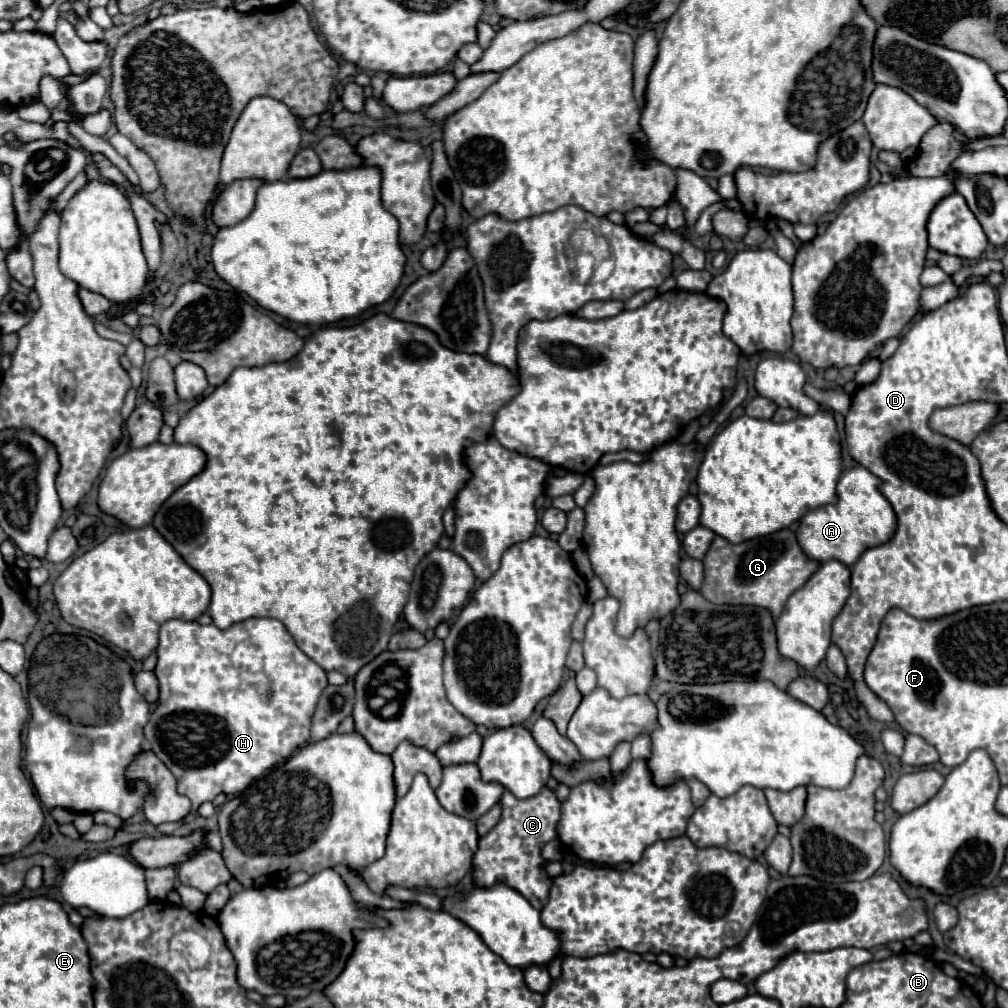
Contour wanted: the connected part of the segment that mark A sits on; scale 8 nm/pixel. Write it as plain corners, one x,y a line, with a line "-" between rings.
861,465
843,471
837,483
837,503
817,507
801,519
801,525
797,529
797,541
803,553
817,563
837,559
849,567
859,559
865,549
889,541
895,533
897,519
891,503
877,489
879,483
881,481

